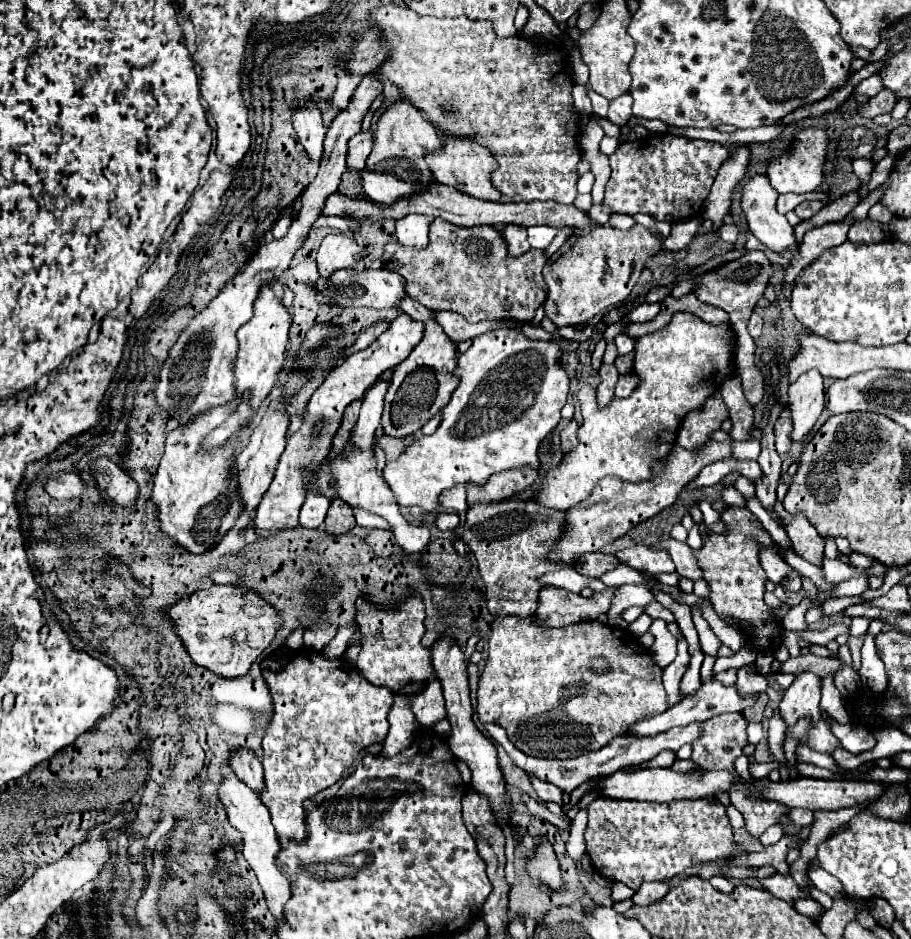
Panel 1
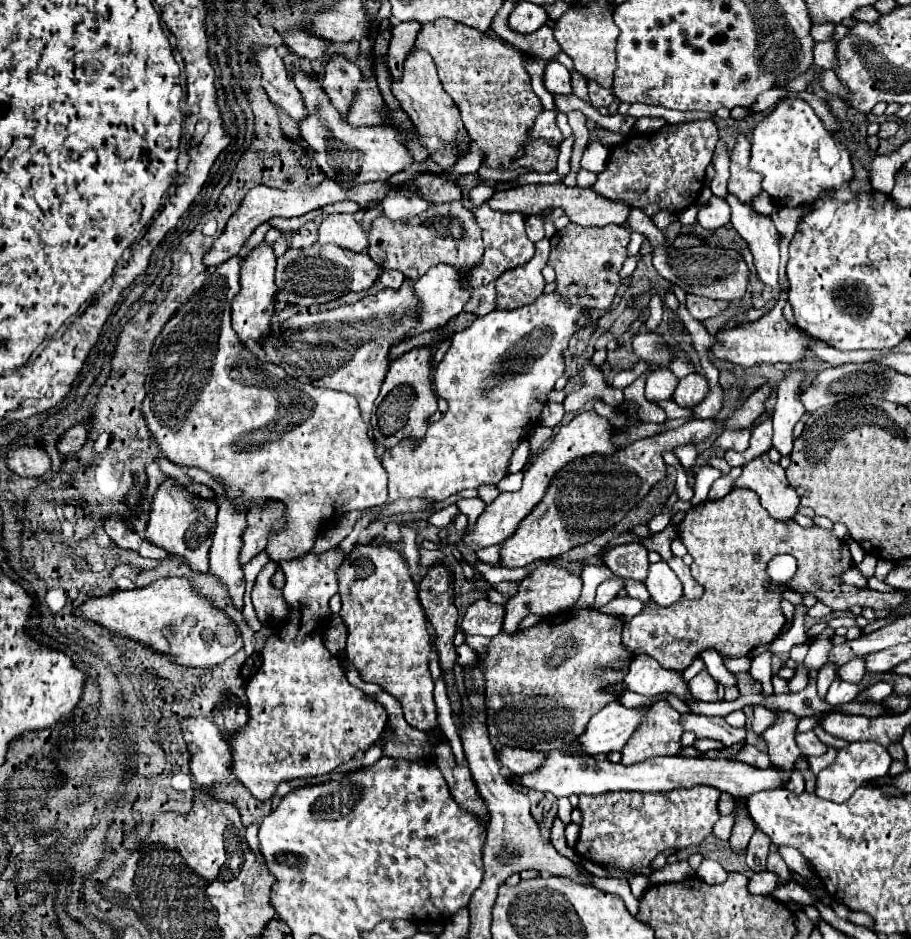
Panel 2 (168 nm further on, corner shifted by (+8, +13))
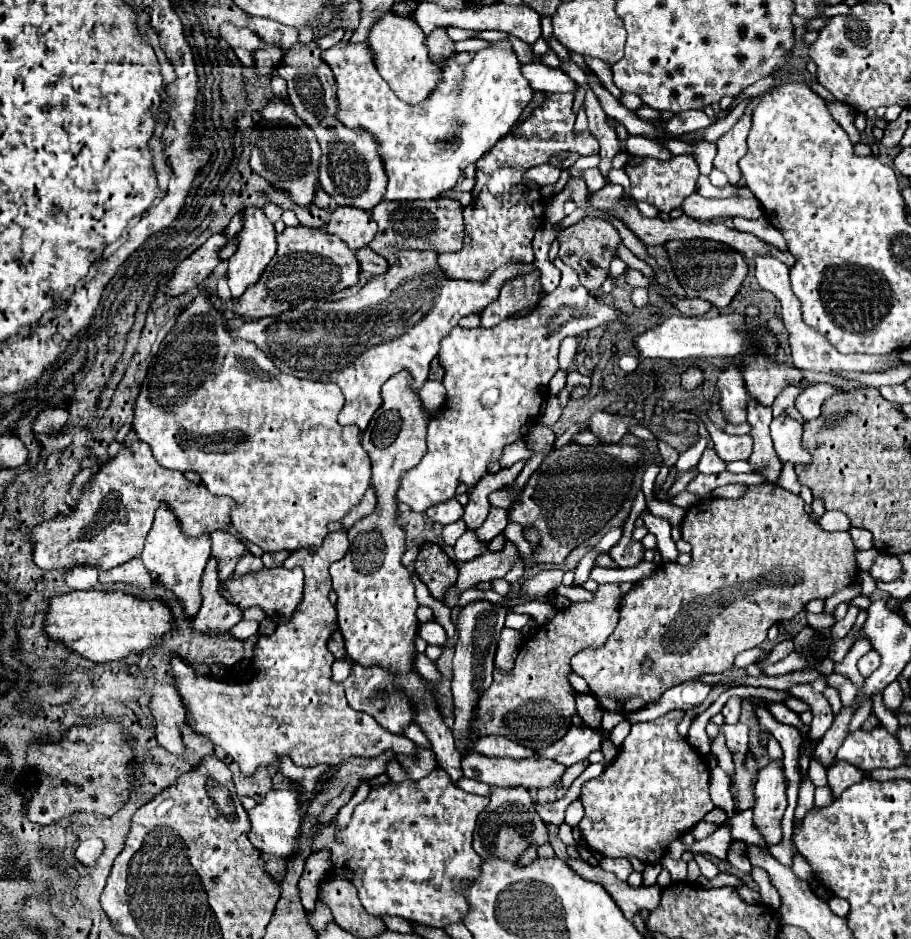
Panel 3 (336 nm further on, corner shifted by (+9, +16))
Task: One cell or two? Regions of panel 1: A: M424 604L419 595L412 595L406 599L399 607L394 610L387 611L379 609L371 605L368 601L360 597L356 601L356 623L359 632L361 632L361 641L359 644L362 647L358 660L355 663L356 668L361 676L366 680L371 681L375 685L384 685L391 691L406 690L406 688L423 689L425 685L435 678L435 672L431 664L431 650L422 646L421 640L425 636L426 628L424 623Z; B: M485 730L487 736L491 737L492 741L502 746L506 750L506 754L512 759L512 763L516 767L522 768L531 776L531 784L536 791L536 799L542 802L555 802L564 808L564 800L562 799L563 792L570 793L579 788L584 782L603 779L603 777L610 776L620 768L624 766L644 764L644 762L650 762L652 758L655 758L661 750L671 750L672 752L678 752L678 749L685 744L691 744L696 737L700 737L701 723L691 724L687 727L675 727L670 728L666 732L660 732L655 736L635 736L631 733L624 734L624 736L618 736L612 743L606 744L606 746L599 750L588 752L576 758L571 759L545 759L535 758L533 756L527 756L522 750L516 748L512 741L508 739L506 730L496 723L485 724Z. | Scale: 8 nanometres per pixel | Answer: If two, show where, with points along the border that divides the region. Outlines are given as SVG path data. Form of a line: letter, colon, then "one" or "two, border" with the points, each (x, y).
A: one
B: two, border (531, 776), (533, 775), (541, 781), (552, 783), (563, 791)

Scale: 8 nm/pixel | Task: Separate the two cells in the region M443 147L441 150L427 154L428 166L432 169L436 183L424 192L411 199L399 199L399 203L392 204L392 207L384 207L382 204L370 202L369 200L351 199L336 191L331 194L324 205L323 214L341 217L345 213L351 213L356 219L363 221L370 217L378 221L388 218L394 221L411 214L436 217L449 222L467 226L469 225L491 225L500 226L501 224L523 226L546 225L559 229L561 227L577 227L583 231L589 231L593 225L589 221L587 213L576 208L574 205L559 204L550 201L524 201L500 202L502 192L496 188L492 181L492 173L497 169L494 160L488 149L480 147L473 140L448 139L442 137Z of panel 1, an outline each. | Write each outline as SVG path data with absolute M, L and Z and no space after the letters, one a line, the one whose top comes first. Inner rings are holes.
M442 137L443 147L441 150L427 154L428 166L432 169L434 179L437 183L449 186L457 192L463 192L468 196L490 202L498 202L502 198L502 192L496 188L492 181L492 173L497 169L488 149L480 147L473 140L448 139Z
M437 182L428 191L424 192L423 195L417 195L411 199L399 199L399 203L392 204L392 207L384 207L382 204L376 204L376 202L370 202L369 200L351 199L349 196L344 196L342 193L336 191L335 194L329 196L327 204L324 205L323 214L341 217L345 213L351 213L352 216L355 216L360 221L367 219L367 217L375 221L384 218L394 219L396 221L404 216L416 213L429 216L432 219L438 217L445 222L449 222L449 224L467 227L469 225L491 225L495 227L501 224L507 224L523 226L523 228L546 225L559 229L569 226L581 228L583 231L589 231L589 229L593 228L587 213L576 208L574 205L559 204L552 200L527 203L524 201L490 202L477 200L477 198L468 196L463 192L457 192L453 188Z

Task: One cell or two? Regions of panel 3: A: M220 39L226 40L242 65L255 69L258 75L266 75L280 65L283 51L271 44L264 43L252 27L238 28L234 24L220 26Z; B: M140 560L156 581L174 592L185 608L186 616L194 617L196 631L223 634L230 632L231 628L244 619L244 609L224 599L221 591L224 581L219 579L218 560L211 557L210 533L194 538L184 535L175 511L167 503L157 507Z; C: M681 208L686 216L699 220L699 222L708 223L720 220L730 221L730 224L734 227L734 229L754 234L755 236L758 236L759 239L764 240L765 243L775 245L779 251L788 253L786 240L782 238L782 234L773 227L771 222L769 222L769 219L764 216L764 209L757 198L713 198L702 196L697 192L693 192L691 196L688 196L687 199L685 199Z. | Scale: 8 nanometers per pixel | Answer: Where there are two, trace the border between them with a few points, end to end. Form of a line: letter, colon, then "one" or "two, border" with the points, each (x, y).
A: two, border (264, 43), (254, 53), (255, 69)
B: two, border (210, 556), (202, 571), (199, 588), (201, 599), (199, 601), (199, 608), (194, 616)
C: two, border (763, 215), (755, 219), (735, 216), (729, 220)

